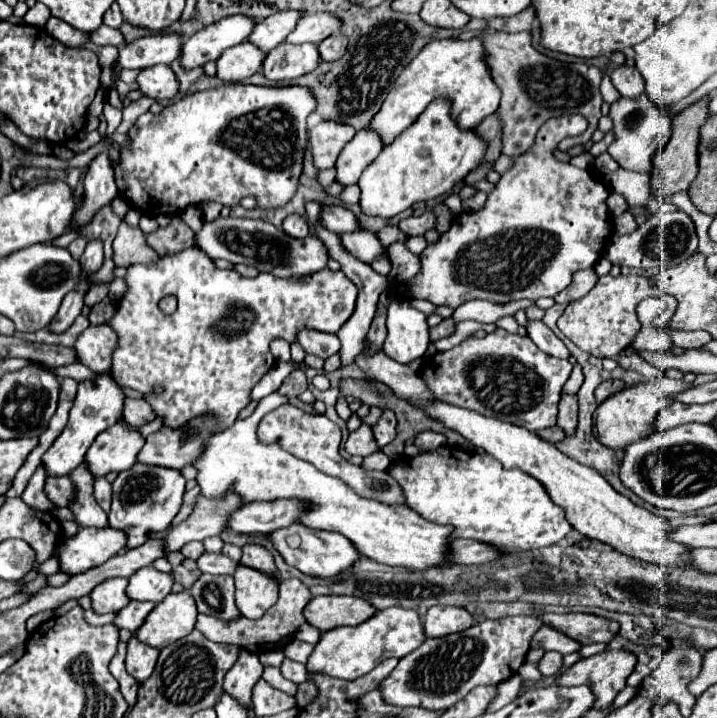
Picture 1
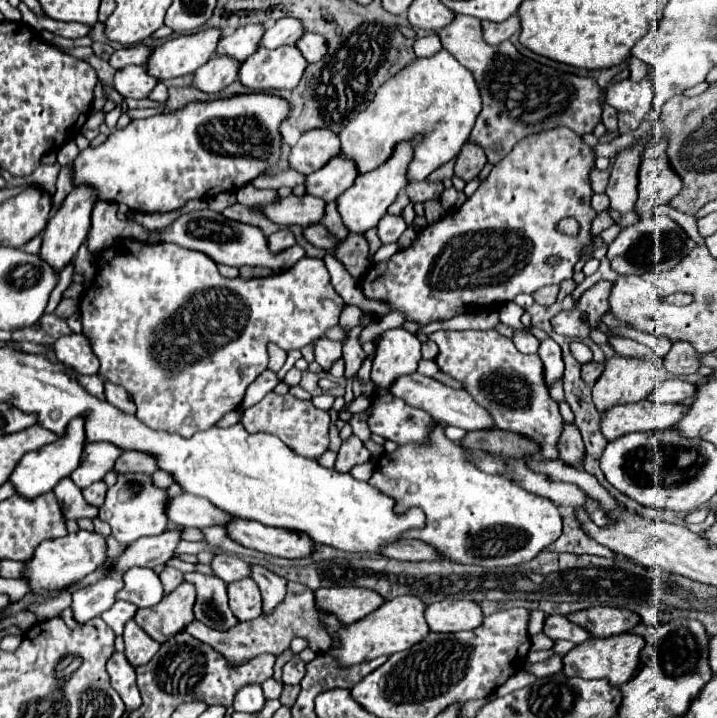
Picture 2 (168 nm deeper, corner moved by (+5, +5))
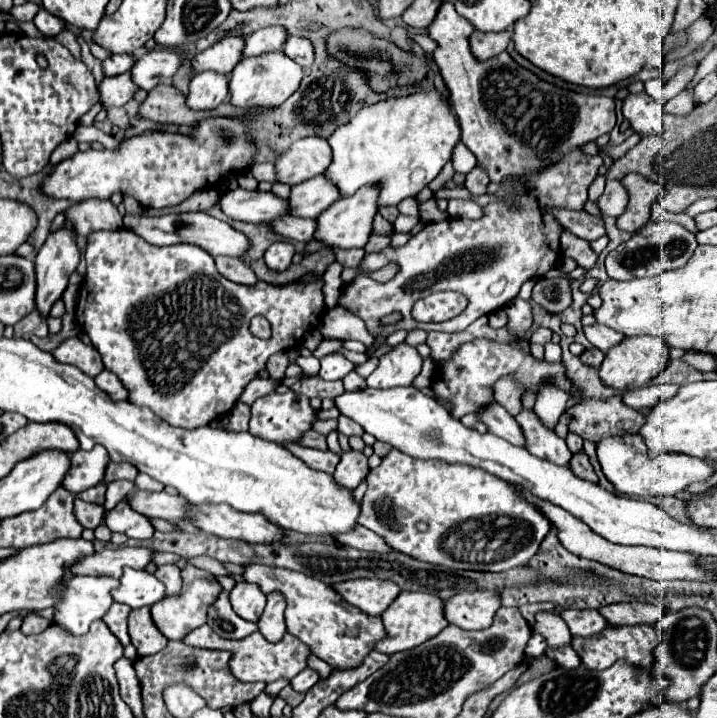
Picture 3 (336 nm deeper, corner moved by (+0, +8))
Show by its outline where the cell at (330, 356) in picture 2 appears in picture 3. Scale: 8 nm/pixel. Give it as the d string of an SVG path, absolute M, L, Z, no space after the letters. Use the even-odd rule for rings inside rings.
M327 354L321 358L319 376L323 380L343 380L353 370L355 370L355 366L341 354Z

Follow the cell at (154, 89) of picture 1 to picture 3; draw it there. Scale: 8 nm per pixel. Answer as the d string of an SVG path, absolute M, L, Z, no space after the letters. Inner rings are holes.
M125 72L123 76L115 78L103 78L99 84L99 104L107 110L111 106L123 106L125 102L129 102L135 94L135 84L131 84L129 72Z

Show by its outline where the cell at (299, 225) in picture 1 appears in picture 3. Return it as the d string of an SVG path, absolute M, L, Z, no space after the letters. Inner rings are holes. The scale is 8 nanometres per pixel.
M275 242L267 252L265 252L265 264L269 270L275 272L283 272L291 266L291 258L293 258L295 250L289 242Z

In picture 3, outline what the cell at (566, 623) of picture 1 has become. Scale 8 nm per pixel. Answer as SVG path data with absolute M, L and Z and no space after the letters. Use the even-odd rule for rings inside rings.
M619 602L603 606L599 610L611 626L633 626L633 624L655 624L661 618L661 610L647 602Z

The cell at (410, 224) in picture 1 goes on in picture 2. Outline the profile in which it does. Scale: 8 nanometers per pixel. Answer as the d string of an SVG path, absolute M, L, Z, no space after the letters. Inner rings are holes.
M384 215L378 223L378 237L380 241L386 243L396 243L398 237L406 231L406 221L402 215Z

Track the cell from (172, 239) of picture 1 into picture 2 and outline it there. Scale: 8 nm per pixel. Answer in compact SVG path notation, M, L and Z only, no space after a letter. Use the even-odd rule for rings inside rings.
M98 201L92 211L92 227L88 233L88 249L90 253L104 251L120 239L134 239L142 243L150 243L152 231L142 227L136 221L120 221L116 217L118 205L110 201Z

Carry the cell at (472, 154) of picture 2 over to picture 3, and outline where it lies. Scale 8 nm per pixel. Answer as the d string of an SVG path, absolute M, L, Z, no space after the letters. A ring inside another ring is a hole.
M475 166L473 172L467 174L465 188L469 190L469 194L473 194L473 196L485 194L485 192L487 192L487 184L489 184L489 178L487 178L487 174L485 174L479 166Z

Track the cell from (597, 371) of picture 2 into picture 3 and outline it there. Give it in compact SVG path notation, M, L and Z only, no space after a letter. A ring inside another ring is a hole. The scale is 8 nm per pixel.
M587 348L579 358L585 362L585 364L591 364L591 366L595 366L595 368L599 368L601 366L601 362L603 362L603 352L601 350L597 350L597 348Z

